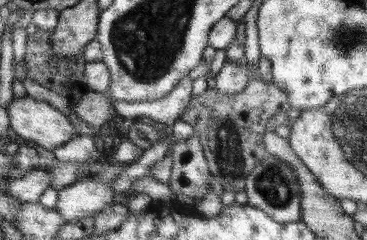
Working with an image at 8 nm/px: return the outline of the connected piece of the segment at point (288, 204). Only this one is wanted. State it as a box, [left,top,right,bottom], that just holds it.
[243,153,301,224]

